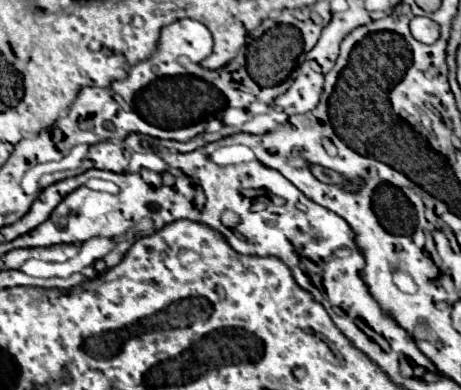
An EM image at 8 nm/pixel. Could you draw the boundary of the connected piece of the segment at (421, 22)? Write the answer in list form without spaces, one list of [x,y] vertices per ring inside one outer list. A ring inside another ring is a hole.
[[[418,16],[410,22],[410,32],[412,36],[422,42],[422,44],[434,44],[440,36],[440,28],[434,20],[430,20],[428,16]]]

